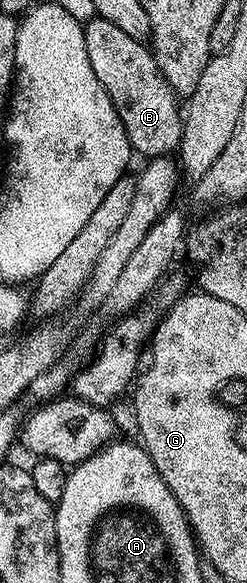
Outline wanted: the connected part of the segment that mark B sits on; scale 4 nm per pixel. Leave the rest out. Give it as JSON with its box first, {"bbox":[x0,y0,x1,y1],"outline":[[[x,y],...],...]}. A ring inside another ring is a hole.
{"bbox":[83,16,182,159],"outline":[[[98,16],[83,22],[83,26],[90,67],[94,67],[98,83],[102,83],[106,95],[110,95],[133,150],[144,159],[163,157],[179,150],[182,115],[178,109],[176,111],[174,95],[163,78],[154,75],[157,67],[149,46],[144,41],[135,41],[122,27],[114,27],[114,23]]]}

